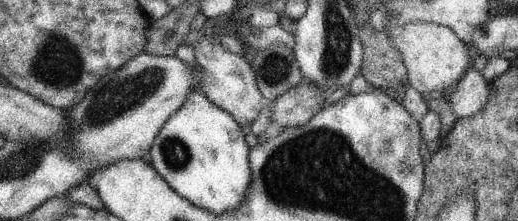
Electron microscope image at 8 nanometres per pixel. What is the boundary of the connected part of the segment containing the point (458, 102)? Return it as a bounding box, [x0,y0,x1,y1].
[448,67,490,118]

